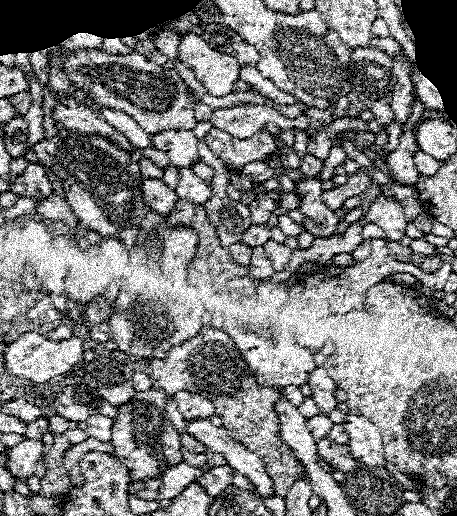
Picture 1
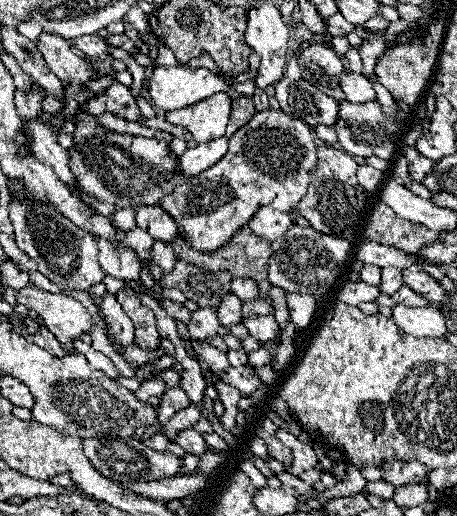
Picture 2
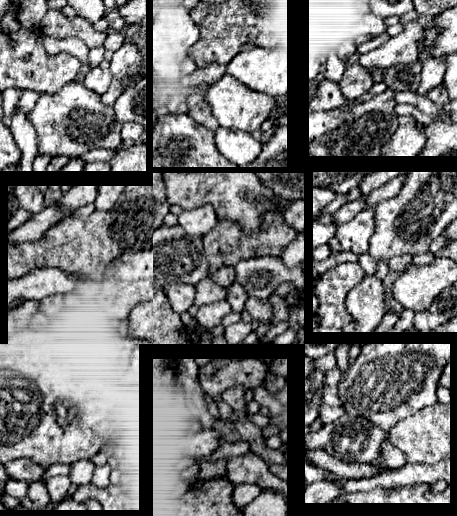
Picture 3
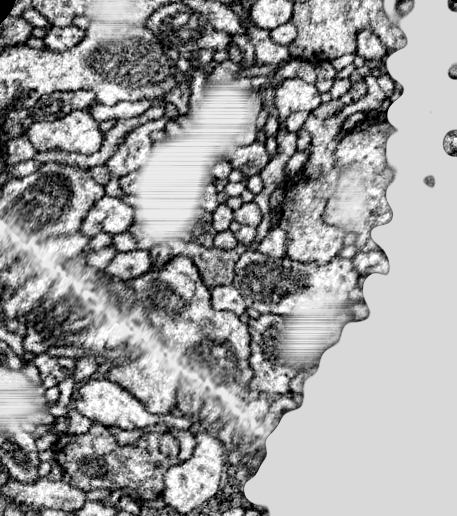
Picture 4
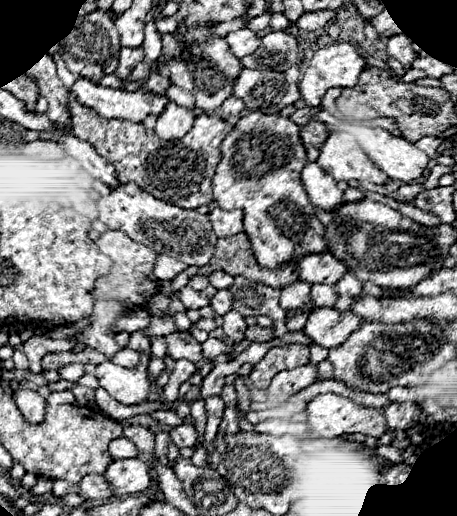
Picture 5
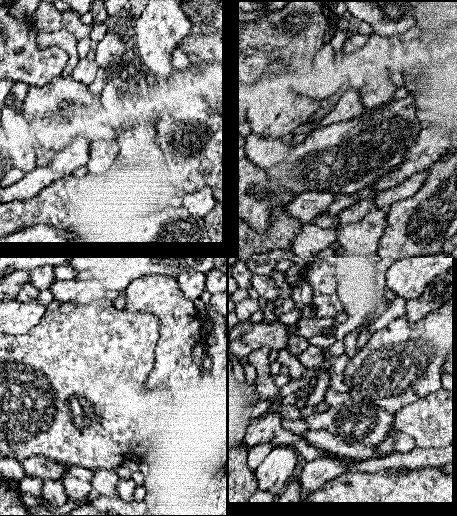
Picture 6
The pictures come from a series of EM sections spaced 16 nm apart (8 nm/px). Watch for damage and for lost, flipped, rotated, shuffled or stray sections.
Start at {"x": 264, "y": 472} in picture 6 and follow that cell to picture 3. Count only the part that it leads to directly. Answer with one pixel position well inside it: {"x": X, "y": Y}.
{"x": 266, "y": 515}

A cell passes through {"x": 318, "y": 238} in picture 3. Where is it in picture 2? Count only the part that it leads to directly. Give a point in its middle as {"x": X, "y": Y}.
{"x": 161, "y": 255}

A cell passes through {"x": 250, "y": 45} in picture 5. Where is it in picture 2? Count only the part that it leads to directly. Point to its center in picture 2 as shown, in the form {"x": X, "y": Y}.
{"x": 356, "y": 87}

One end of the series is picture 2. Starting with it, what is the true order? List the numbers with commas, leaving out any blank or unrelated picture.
2, 5, 4, 1, 6, 3

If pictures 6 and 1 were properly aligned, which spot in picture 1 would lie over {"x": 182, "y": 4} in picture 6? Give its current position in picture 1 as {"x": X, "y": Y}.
{"x": 9, "y": 344}

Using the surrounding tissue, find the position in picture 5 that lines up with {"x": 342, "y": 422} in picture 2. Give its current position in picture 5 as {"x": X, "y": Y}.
{"x": 23, "y": 296}

